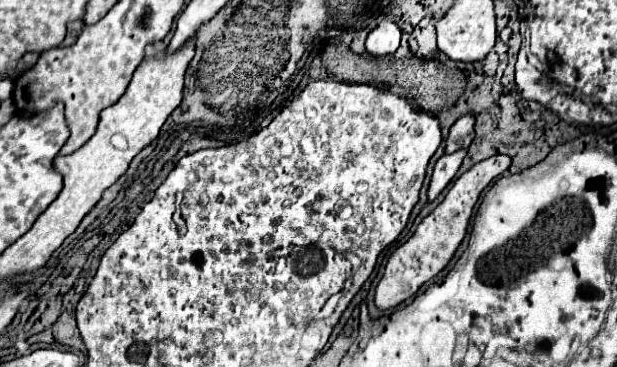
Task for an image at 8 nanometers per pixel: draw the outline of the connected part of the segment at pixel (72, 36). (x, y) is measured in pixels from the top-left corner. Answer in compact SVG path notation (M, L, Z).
M83 20L71 22L71 24L67 26L67 36L65 36L65 40L63 40L63 44L61 44L61 46L69 46L69 44L73 44L73 42L79 38L79 34L81 34L83 26L85 26L85 22L83 22Z

